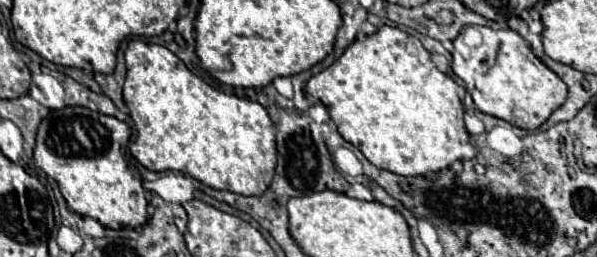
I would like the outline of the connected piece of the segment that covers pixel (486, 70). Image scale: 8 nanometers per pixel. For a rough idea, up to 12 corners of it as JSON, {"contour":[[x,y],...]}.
{"contour":[[465,26],[453,72],[475,106],[537,130],[567,86],[515,30]]}

